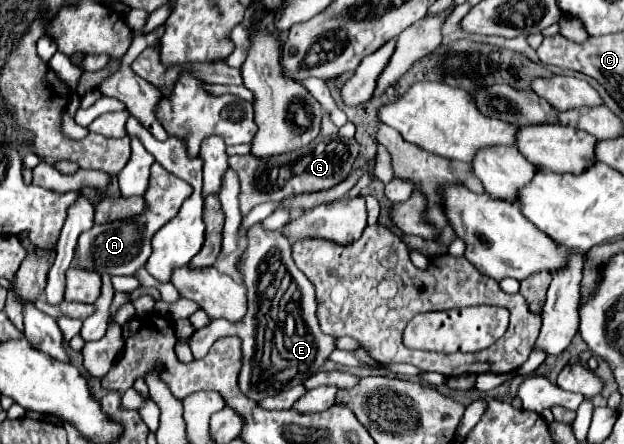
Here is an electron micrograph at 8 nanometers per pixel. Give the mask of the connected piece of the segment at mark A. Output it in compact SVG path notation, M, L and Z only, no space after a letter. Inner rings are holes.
M161 164L151 166L149 188L145 192L145 212L139 216L115 220L109 224L95 224L91 230L83 232L77 240L75 248L75 266L81 270L105 272L109 276L131 276L139 268L145 266L147 258L151 256L151 238L153 234L163 228L181 208L183 200L191 194L191 186L175 176L171 176Z

